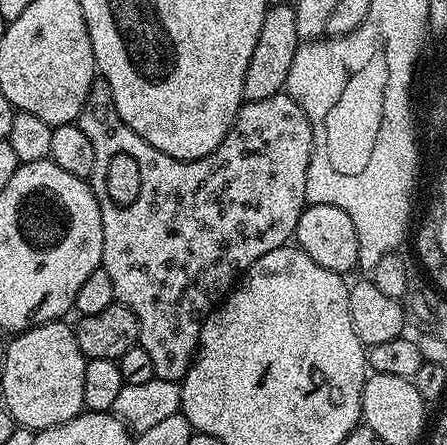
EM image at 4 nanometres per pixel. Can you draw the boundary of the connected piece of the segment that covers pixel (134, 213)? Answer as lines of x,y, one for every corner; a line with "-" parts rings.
95,79
90,87
88,98
84,102
84,110
76,121
78,128
84,130
88,142
92,142
92,151
96,153
96,166
92,166
92,174
89,185
94,190
94,197
100,206
100,218
104,226
104,254
102,255
102,268
112,278
114,294
119,304
125,304
136,314
138,319
138,343
148,355
152,357
152,370
155,377
160,380
172,380
180,382
186,377
190,369
192,357
198,351
198,339
202,333
202,321
214,311
216,305
237,285
243,272
249,270
256,258
264,258
268,250
287,247
291,243
294,231
298,225
298,219
302,209
307,207
306,183
308,182
308,166
310,155
314,149
312,138
312,122
308,122
308,114
285,91
280,91
272,98
263,100
251,100
243,103
241,110
236,114
233,126
228,130
224,142
216,146
212,154
195,160
177,160
144,142
132,126
120,118
116,110
116,102
112,102
112,90
104,79

